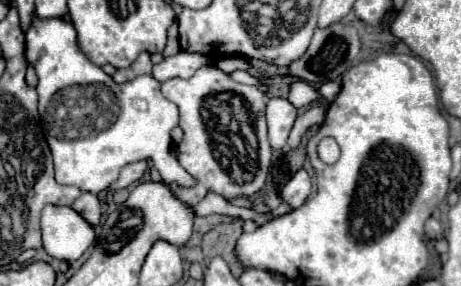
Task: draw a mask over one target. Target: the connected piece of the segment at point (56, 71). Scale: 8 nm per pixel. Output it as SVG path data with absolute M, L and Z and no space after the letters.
M34 16L32 26L26 34L26 62L34 64L38 74L38 112L42 118L44 136L48 138L48 146L54 156L56 182L78 186L82 192L98 196L100 192L108 190L112 182L116 182L118 172L126 164L138 160L152 160L166 184L178 182L180 186L192 186L196 182L186 170L182 170L178 160L170 154L170 130L178 126L178 106L162 96L158 80L154 80L152 76L140 76L126 84L116 84L100 66L96 66L80 50L74 26L62 18L42 20Z

